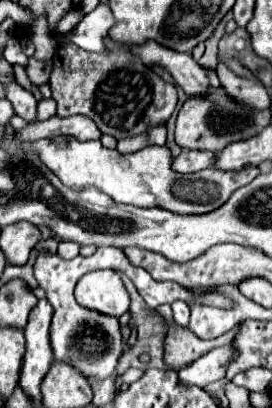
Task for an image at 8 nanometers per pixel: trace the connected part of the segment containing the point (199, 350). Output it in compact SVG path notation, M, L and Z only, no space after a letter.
M169 304L159 306L157 311L165 317L167 327L169 327L165 343L163 343L163 361L173 371L179 371L179 369L191 365L193 361L203 357L213 347L225 345L227 341L231 341L233 331L235 331L235 329L231 329L223 337L211 339L211 341L201 341L189 329L183 329L173 321L173 313Z

